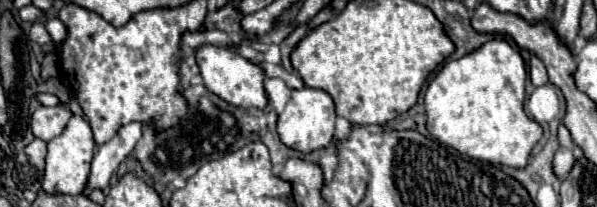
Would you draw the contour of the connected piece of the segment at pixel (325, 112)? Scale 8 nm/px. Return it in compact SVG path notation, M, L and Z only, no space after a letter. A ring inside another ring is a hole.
M302 88L302 90L292 90L292 98L286 104L284 112L278 116L278 136L280 142L284 142L288 148L300 150L300 152L312 152L316 148L328 146L334 136L334 102L324 90L316 88Z

